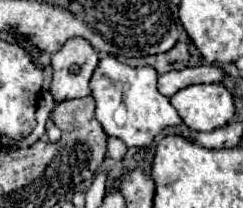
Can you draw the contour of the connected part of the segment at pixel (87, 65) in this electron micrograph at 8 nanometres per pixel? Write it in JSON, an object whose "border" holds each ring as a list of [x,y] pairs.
{"border":[[[73,38],[59,52],[55,52],[51,56],[53,80],[49,90],[55,104],[91,96],[89,78],[93,76],[97,62],[99,54],[83,38]]]}

